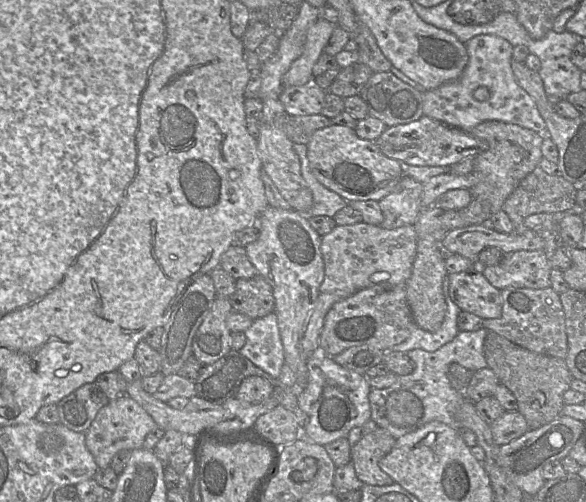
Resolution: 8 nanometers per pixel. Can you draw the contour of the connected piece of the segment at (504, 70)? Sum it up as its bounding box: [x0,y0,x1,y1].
[423,34,546,134]

